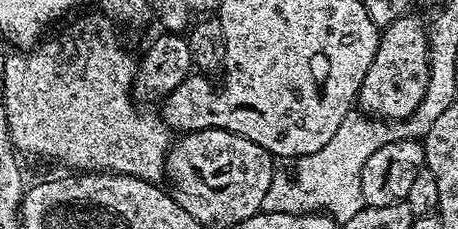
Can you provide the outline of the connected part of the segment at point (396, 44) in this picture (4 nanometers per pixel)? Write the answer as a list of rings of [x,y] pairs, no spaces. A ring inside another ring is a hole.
[[[412,16],[399,17],[394,19],[394,23],[383,26],[374,63],[370,63],[366,79],[362,79],[358,105],[373,119],[404,121],[414,115],[418,103],[424,101],[426,87],[430,83],[428,31],[426,21]]]

